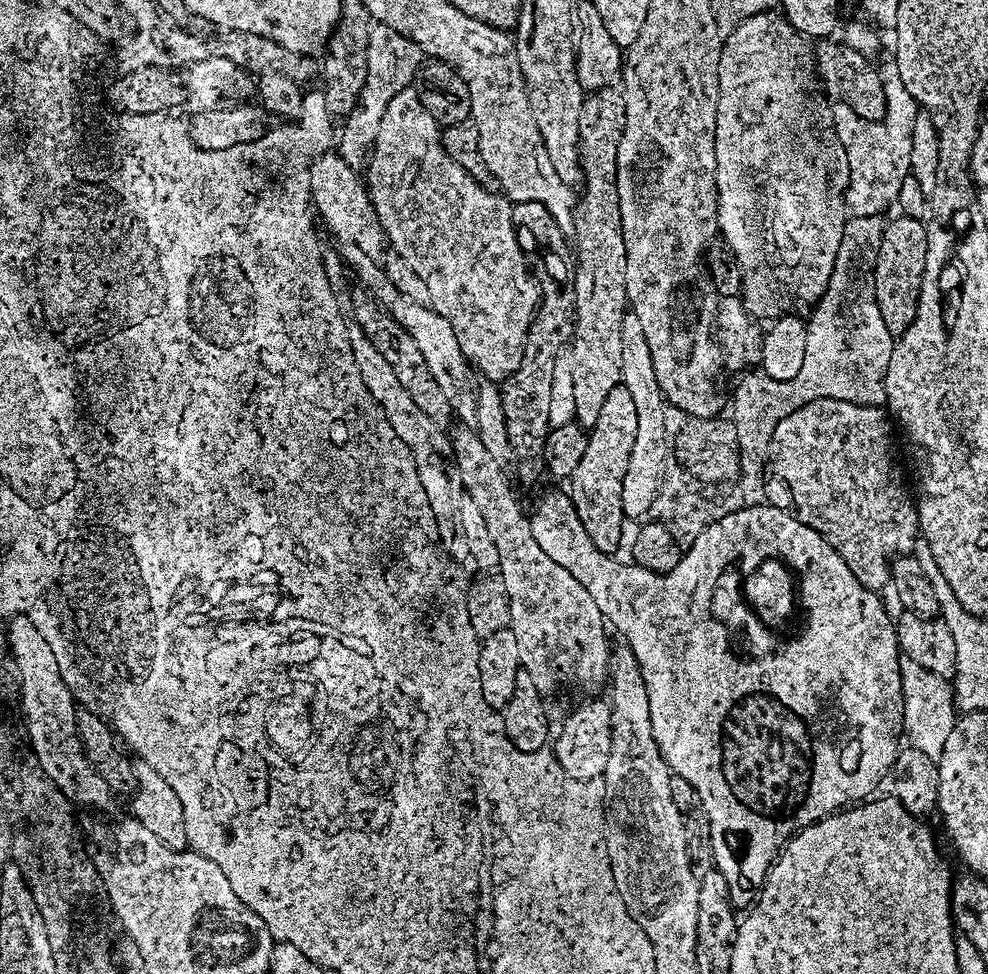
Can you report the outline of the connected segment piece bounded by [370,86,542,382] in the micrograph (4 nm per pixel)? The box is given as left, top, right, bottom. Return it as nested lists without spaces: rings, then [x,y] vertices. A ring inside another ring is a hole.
[[[408,87],[402,90],[401,93],[395,94],[394,98],[390,99],[389,105],[386,106],[385,113],[378,118],[378,131],[374,137],[374,152],[377,156],[372,160],[372,184],[370,180],[370,195],[372,197],[372,205],[376,207],[376,213],[380,219],[380,224],[384,228],[384,235],[387,243],[390,245],[391,251],[397,252],[414,268],[414,273],[426,282],[426,287],[430,292],[431,307],[436,310],[438,314],[448,319],[450,326],[456,331],[458,339],[460,339],[461,349],[466,355],[467,359],[474,365],[484,376],[489,376],[492,380],[500,380],[504,382],[511,377],[513,372],[520,371],[521,364],[524,363],[524,354],[526,345],[530,339],[530,329],[534,324],[534,317],[538,312],[538,305],[542,300],[542,288],[534,277],[528,273],[528,260],[525,249],[522,247],[522,241],[518,235],[518,229],[514,218],[512,217],[512,209],[514,207],[513,201],[509,200],[507,196],[501,194],[499,191],[491,192],[488,188],[483,188],[466,169],[460,165],[461,161],[457,157],[450,154],[449,149],[446,147],[442,139],[442,128],[436,124],[434,118],[430,116],[430,110],[426,110],[426,106],[422,106],[420,95],[415,90],[415,87]],[[406,162],[411,162],[413,166],[418,166],[423,169],[436,163],[440,169],[436,172],[436,184],[432,184],[432,180],[424,174],[418,174],[412,180],[411,188],[398,188],[399,195],[402,197],[395,204],[392,200],[387,200],[386,197],[391,194],[392,188],[394,192],[394,178],[399,181],[406,178],[400,170],[406,167]]]

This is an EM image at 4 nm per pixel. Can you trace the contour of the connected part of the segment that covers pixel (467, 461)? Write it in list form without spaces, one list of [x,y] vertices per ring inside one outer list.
[[[460,424],[451,429],[452,455],[456,457],[456,468],[462,474],[467,499],[482,510],[482,519],[490,530],[490,538],[498,545],[498,574],[506,582],[506,594],[510,594],[510,627],[518,641],[518,658],[520,667],[530,674],[534,686],[543,692],[545,697],[552,698],[555,692],[573,692],[580,698],[592,698],[600,694],[610,680],[610,643],[603,613],[598,610],[594,598],[586,591],[586,586],[570,574],[570,570],[558,566],[554,558],[548,557],[546,550],[534,542],[532,521],[524,508],[516,501],[508,476],[500,465],[501,458],[483,445],[475,427]]]

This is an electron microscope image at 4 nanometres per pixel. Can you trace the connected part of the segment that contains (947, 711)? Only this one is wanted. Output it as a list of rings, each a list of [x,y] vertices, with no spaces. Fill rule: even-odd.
[[[908,656],[908,676],[900,674],[900,685],[908,684],[908,696],[901,696],[900,724],[907,745],[920,750],[931,760],[939,761],[942,750],[947,747],[950,734],[955,732],[958,713],[955,707],[955,693],[951,683],[937,675],[930,674]]]

